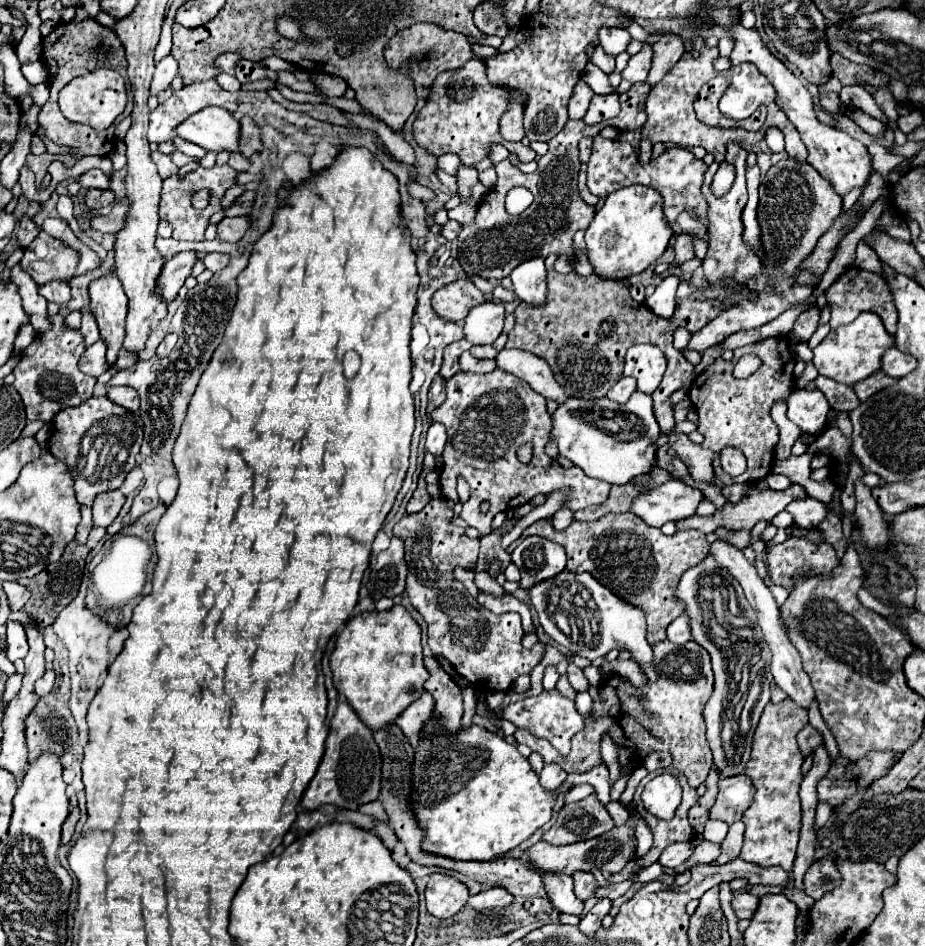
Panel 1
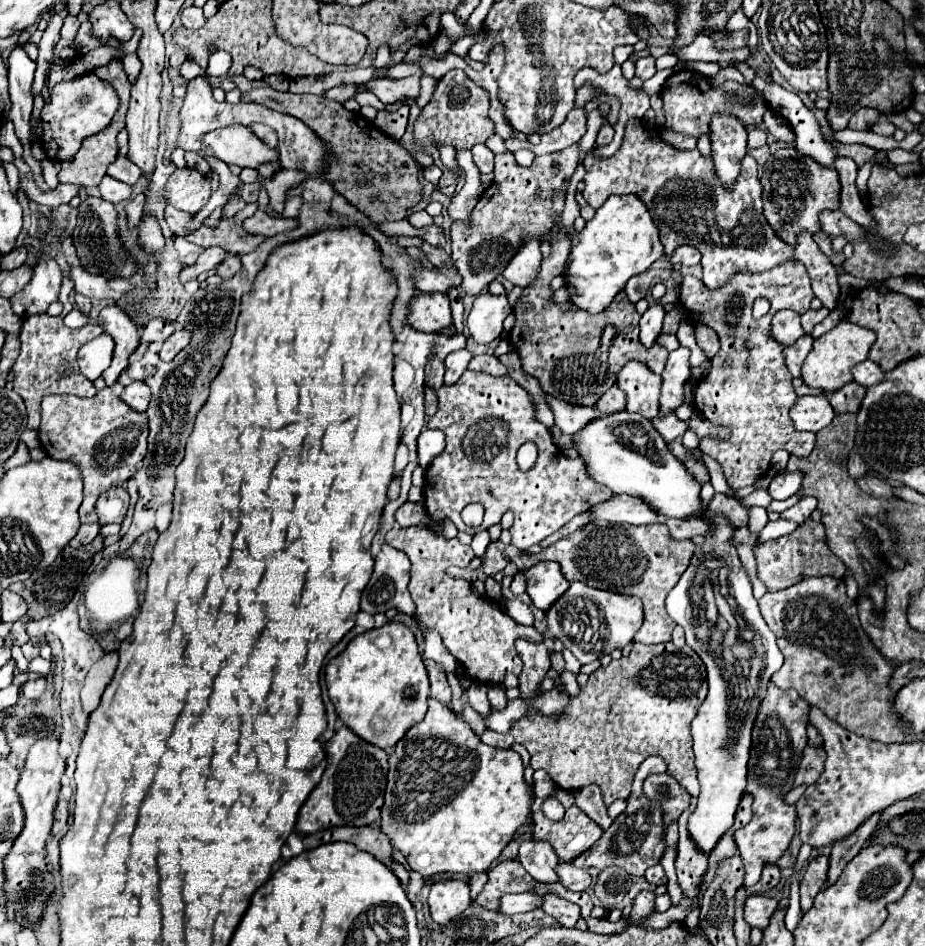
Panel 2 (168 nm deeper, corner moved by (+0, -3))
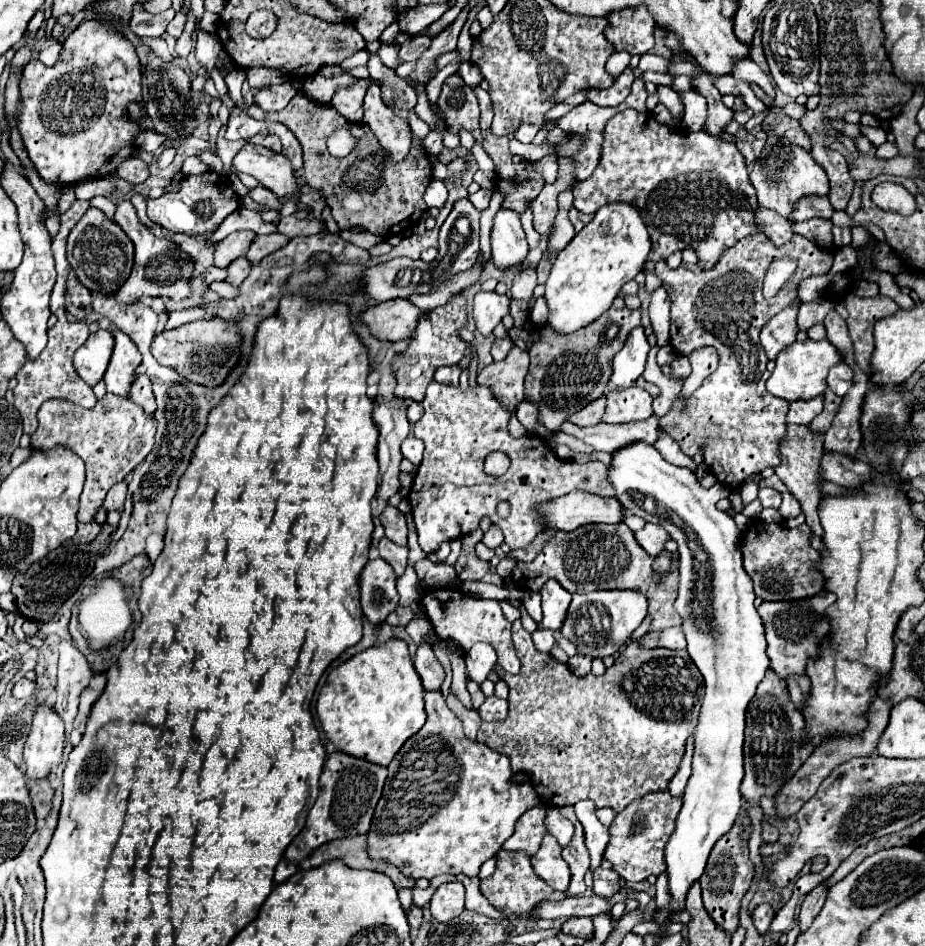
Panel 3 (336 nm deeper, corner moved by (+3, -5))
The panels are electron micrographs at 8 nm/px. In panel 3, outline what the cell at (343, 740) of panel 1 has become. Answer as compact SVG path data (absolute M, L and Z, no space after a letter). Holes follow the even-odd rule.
M338 751L330 753L328 761L324 763L324 771L320 775L320 795L308 813L304 829L288 845L284 857L298 865L302 859L310 857L314 849L318 849L328 841L368 833L374 807L382 795L384 781L386 781L386 767L372 765Z

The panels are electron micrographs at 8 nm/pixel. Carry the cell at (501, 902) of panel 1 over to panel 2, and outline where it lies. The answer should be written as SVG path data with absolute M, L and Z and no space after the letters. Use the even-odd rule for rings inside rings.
M519 893L519 895L503 895L499 903L499 911L505 915L515 915L515 913L525 913L541 907L541 897L531 895L531 893Z

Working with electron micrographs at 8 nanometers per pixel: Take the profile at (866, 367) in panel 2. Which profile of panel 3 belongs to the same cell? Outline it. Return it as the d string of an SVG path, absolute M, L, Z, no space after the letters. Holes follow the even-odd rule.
M846 363L830 367L826 383L828 383L828 389L832 393L836 393L838 397L842 397L852 387L852 369Z

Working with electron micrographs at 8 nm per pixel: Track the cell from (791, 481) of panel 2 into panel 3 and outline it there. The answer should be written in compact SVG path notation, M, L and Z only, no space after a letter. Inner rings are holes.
M760 487L758 499L760 499L762 507L774 507L774 509L776 509L776 505L780 505L780 501L782 501L780 493L774 491L774 489L770 489L770 487Z

